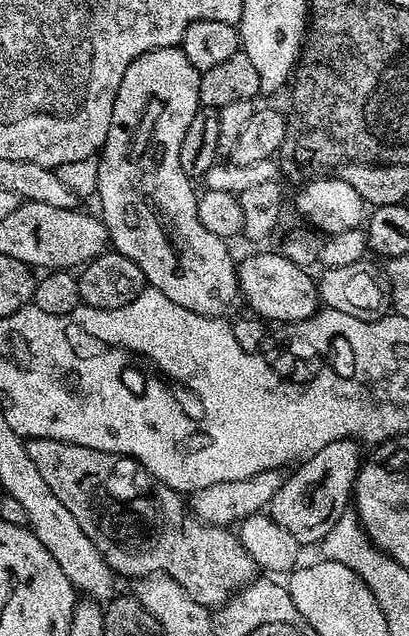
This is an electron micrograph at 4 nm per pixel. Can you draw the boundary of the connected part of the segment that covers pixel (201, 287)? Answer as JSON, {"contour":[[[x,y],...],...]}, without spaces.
{"contour":[[[165,46],[144,52],[124,72],[116,100],[112,104],[112,124],[103,144],[98,163],[98,189],[96,201],[102,205],[100,217],[106,226],[109,245],[117,253],[128,256],[132,264],[144,272],[153,289],[164,292],[172,304],[188,308],[205,318],[229,315],[234,301],[239,301],[236,258],[230,255],[225,241],[217,238],[198,216],[198,194],[195,183],[180,168],[180,144],[184,132],[192,124],[192,116],[200,109],[200,71],[188,64],[188,56],[178,46]]]}

